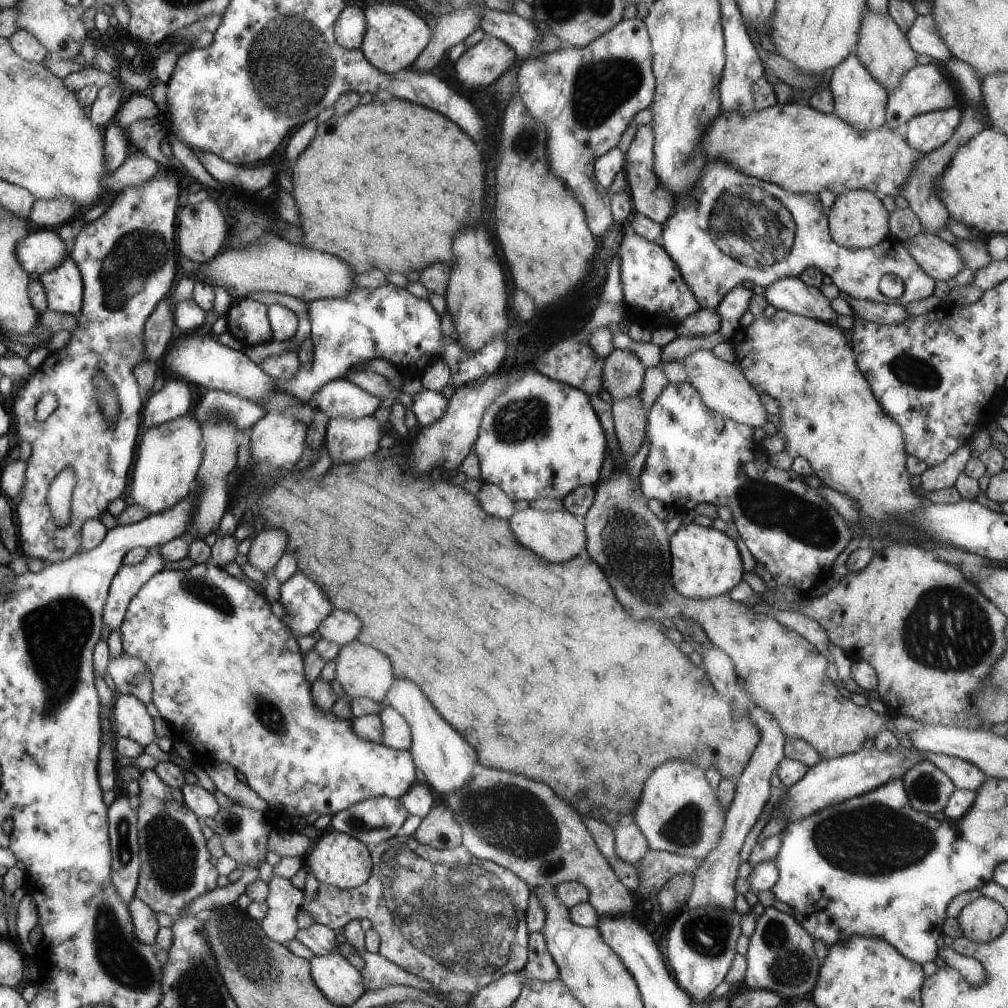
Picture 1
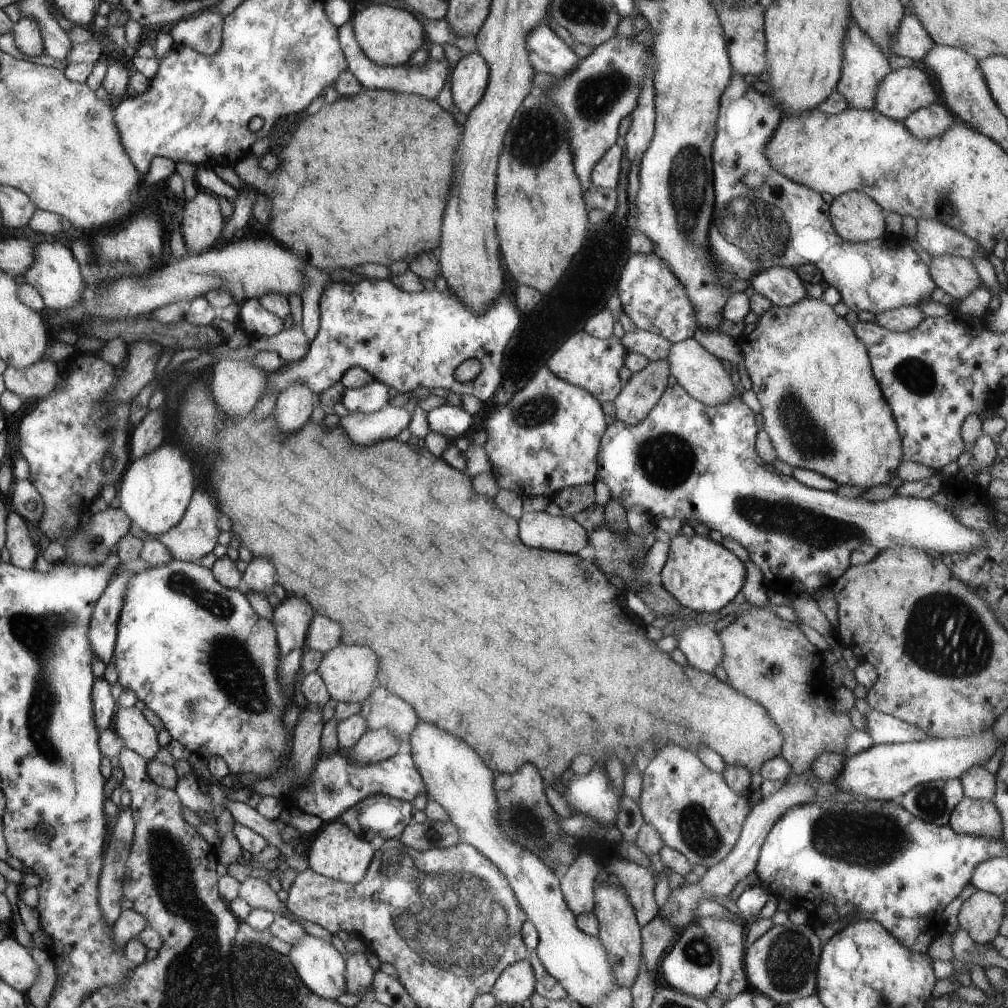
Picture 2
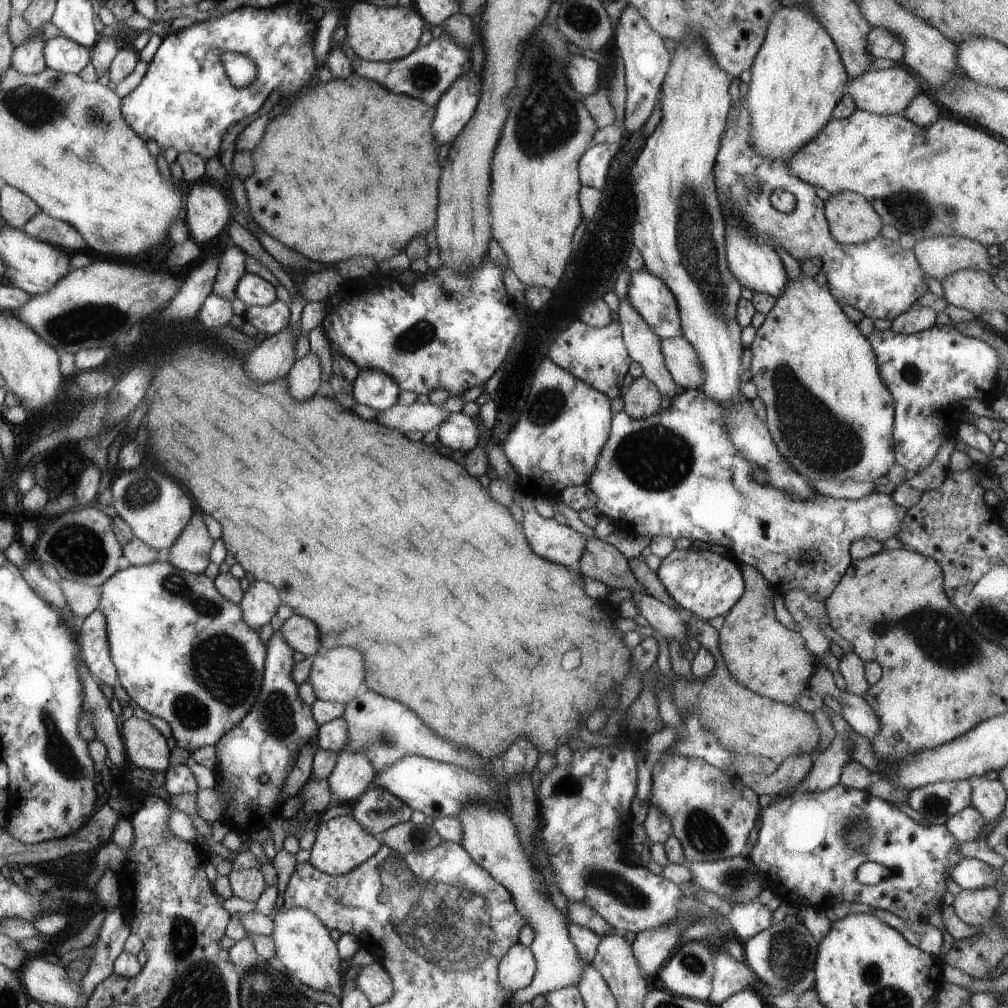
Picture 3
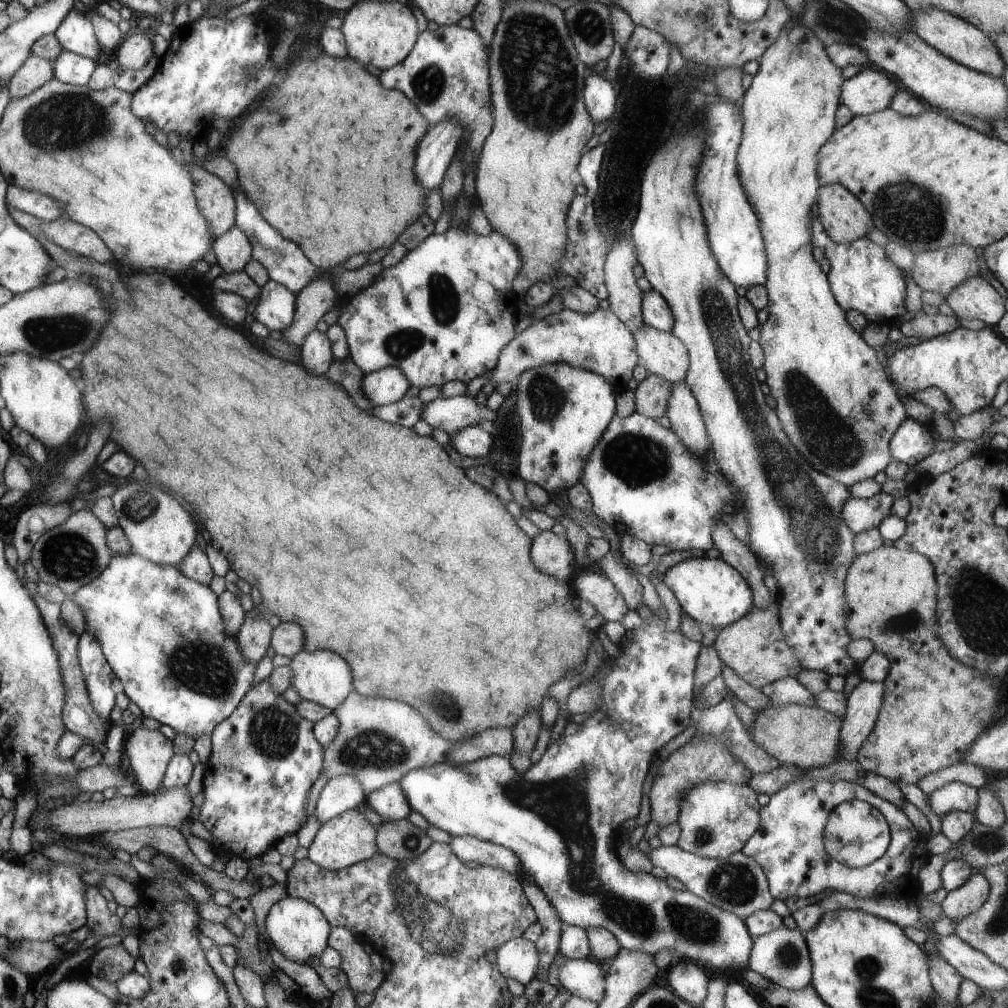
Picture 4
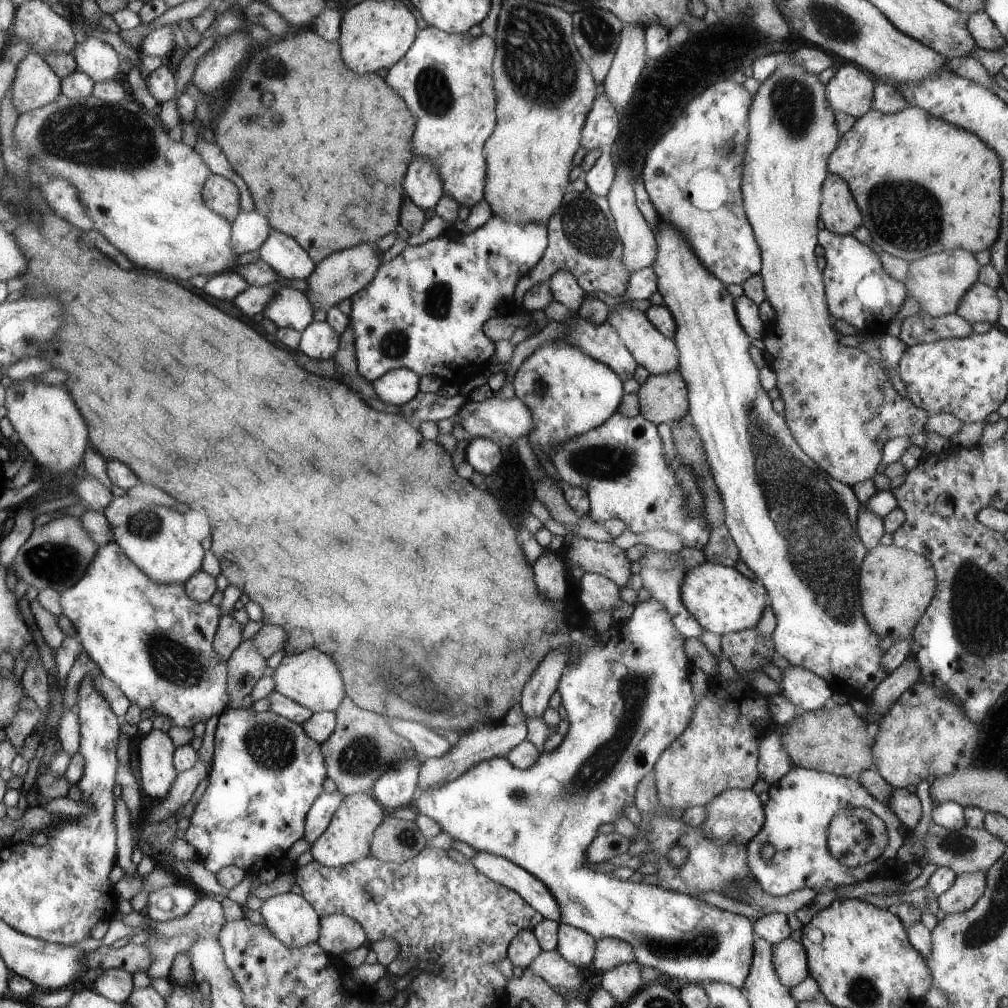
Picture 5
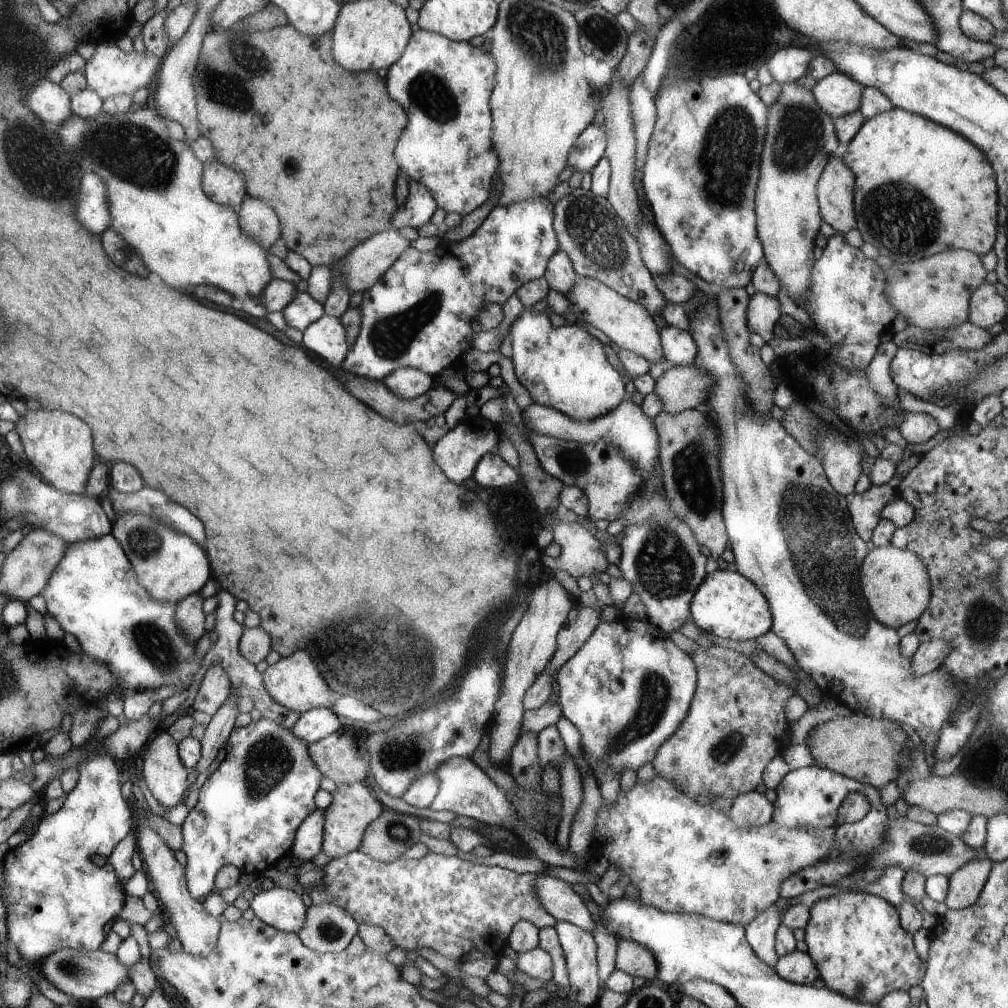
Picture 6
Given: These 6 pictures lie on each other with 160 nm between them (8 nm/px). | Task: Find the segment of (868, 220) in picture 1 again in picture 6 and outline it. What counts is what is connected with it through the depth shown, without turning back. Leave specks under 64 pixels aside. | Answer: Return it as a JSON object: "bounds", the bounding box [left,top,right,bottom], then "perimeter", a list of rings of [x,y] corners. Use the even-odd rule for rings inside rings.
{"bounds":[816,153,857,234],"perimeter":[[[840,153],[826,163],[816,187],[821,217],[840,234],[857,228],[853,192],[854,173],[844,164]]]}

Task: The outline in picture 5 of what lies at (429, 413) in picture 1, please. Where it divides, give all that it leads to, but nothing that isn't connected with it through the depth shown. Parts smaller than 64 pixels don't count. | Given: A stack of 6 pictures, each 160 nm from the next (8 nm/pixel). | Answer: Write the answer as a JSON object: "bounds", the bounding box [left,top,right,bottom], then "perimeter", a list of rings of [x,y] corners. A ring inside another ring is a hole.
{"bounds":[465,437,503,474],"perimeter":[[[484,437],[469,440],[465,448],[465,458],[473,470],[480,474],[490,474],[494,470],[498,472],[503,463],[500,444]]]}

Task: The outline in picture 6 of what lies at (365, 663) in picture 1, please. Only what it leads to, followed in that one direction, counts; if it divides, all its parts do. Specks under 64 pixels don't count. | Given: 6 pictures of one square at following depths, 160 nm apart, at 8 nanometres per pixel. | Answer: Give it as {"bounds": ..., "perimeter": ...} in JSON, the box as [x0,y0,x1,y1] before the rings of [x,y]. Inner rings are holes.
{"bounds":[263,649,334,714],"perimeter":[[[298,649],[290,656],[282,657],[274,665],[268,665],[263,673],[269,693],[286,708],[300,714],[310,709],[330,709],[333,705],[331,696],[334,694],[329,682],[321,672],[320,666],[313,659],[313,655],[305,650]]]}

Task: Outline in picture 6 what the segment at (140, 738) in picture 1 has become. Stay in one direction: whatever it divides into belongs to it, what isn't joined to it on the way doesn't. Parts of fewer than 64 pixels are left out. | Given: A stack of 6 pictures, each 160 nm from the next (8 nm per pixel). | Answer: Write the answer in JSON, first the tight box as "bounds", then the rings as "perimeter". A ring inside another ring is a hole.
{"bounds":[142,731,190,806],"perimeter":[[[164,731],[144,747],[142,776],[154,798],[164,806],[184,802],[190,770],[181,760],[174,737]]]}

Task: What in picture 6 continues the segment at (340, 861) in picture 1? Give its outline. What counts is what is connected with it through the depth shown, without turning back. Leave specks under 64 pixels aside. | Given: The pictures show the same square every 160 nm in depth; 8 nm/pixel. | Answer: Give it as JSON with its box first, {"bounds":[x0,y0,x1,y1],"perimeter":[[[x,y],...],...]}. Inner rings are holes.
{"bounds":[321,783,384,859],"perimeter":[[[364,783],[338,785],[332,796],[332,803],[323,810],[325,812],[325,821],[323,822],[321,851],[326,856],[335,859],[359,850],[366,829],[373,820],[376,820],[382,814],[384,806],[380,804],[380,799],[374,796],[374,792],[368,786],[364,786]]]}

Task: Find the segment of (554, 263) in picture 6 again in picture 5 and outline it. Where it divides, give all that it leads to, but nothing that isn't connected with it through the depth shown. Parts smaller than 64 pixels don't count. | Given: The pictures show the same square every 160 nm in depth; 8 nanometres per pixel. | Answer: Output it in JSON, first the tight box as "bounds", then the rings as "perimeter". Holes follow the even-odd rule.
{"bounds":[548,270,585,312],"perimeter":[[[566,270],[555,272],[548,280],[553,300],[560,302],[564,308],[578,312],[585,300],[585,290],[578,284],[577,278]]]}

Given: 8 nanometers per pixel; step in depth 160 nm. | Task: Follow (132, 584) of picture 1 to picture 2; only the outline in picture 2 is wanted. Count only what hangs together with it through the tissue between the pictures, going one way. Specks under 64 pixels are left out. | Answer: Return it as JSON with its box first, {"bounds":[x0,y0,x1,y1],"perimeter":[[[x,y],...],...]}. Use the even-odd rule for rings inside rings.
{"bounds":[89,571,135,665],"perimeter":[[[120,571],[112,577],[98,599],[90,619],[89,639],[92,641],[95,654],[100,656],[106,665],[113,660],[118,623],[122,607],[125,606],[127,584],[134,575],[135,572],[132,571]]]}

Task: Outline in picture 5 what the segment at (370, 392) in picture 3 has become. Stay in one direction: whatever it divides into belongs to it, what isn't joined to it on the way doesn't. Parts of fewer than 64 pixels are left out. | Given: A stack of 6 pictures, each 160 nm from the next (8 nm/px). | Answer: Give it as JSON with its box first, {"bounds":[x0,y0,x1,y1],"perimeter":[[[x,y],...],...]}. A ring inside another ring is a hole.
{"bounds":[371,368,420,407],"perimeter":[[[397,368],[385,372],[371,383],[376,396],[382,402],[400,407],[418,394],[419,382],[420,377],[415,372],[407,368]]]}

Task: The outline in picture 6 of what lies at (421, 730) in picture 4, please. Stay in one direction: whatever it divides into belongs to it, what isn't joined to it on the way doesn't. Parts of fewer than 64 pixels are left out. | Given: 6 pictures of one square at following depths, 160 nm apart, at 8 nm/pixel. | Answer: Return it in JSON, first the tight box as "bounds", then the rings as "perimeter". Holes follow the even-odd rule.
{"bounds":[309,723,371,785],"perimeter":[[[349,723],[349,725],[346,724],[344,731],[340,728],[325,736],[321,741],[309,743],[309,753],[317,767],[321,769],[323,776],[328,776],[337,785],[366,783],[368,782],[368,774],[371,773],[371,756],[367,747],[368,739],[368,733],[364,729],[356,727],[354,723]]]}

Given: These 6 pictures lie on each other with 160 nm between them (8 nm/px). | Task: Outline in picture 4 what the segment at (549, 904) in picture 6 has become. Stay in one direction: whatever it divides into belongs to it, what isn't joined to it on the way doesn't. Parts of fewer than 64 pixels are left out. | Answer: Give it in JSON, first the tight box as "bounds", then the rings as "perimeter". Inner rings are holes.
{"bounds":[450,835,524,882],"perimeter":[[[450,835],[450,848],[454,849],[462,860],[474,860],[478,865],[498,867],[511,872],[521,882],[524,868],[519,858],[507,848],[493,842],[480,840],[477,836]]]}

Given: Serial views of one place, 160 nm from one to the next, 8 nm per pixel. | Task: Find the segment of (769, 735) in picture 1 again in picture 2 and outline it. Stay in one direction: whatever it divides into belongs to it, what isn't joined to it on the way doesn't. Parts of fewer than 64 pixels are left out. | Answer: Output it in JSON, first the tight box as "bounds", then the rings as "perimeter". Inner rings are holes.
{"bounds":[696,916,748,1000],"perimeter":[[[718,916],[697,917],[696,921],[714,940],[719,950],[721,975],[714,994],[726,1000],[748,990],[743,961],[746,949],[742,935],[744,925]]]}

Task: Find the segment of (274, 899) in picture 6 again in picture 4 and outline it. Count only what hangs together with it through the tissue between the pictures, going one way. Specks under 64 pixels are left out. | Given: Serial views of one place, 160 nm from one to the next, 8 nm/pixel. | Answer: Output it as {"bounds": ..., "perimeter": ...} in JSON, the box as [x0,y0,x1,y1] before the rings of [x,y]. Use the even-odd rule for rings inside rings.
{"bounds":[264,897,332,965],"perimeter":[[[286,897],[278,901],[265,918],[264,932],[280,953],[288,960],[307,965],[311,959],[321,960],[328,946],[328,935],[332,925],[329,923],[325,913],[309,901]]]}

